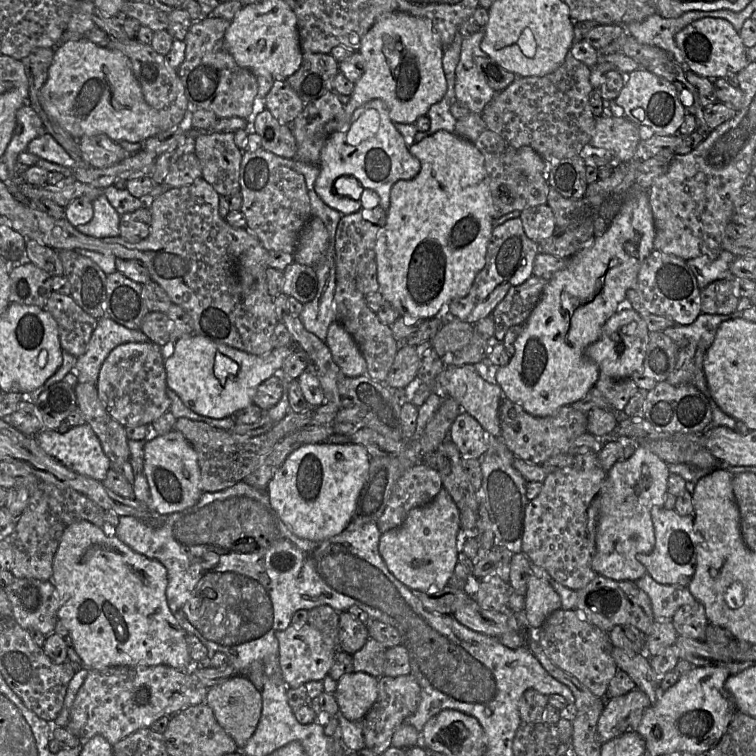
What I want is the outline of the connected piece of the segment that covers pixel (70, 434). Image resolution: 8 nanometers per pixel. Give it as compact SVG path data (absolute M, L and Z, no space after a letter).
M88 423L72 427L66 433L42 430L33 437L44 451L79 474L103 481L112 468L98 436Z

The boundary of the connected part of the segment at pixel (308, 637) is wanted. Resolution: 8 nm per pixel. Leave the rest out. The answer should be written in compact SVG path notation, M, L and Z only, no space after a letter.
M308 624L290 625L286 630L278 632L279 664L284 682L288 688L297 688L309 681L323 681L329 674L337 652L336 647L329 646L321 632Z

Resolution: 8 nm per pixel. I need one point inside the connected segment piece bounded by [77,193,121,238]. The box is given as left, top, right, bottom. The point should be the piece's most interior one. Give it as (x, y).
(106, 221)

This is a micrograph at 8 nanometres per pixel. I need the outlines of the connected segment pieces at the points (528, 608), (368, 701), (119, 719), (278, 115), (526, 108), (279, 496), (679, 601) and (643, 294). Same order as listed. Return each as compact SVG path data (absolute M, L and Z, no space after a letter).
M531 573L525 595L525 607L522 611L522 631L525 624L539 629L547 617L561 608L559 594L546 580Z
M364 672L348 673L339 679L335 698L345 718L363 720L377 699L378 679Z
M164 665L89 670L65 728L81 743L101 735L113 746L141 728L150 728L161 717L171 717L190 706L205 703L208 690L189 672Z
M275 80L264 101L266 109L282 124L293 123L305 107L286 80Z
M568 52L563 64L555 71L544 76L517 77L504 90L496 92L486 104L481 116L487 129L501 136L516 149L524 146L531 147L548 164L574 156L581 156L585 159L596 123L596 117L589 103L590 94L594 89L589 81L590 74L591 68Z
M303 444L286 458L268 483L270 504L297 537L310 541L334 537L351 522L370 459L366 448L358 444Z
M646 573L635 581L638 588L650 598L655 621L671 621L678 608L696 602L689 590L691 577L683 576L675 584L664 585L656 582Z
M652 250L639 269L635 288L627 290L626 298L639 314L664 316L677 325L689 325L701 314L700 291L696 277L685 260Z

